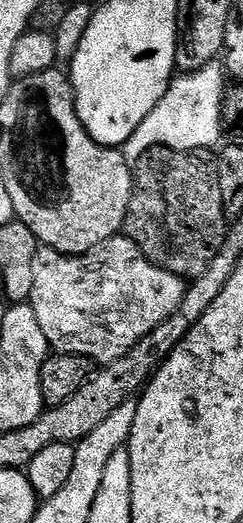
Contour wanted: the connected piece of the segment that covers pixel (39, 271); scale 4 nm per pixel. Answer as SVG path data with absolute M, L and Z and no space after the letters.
M127 236L106 240L89 254L63 254L49 246L40 246L34 256L34 292L30 304L49 347L58 354L86 356L101 367L117 362L138 340L150 336L158 324L170 320L184 299L185 279L158 268Z

